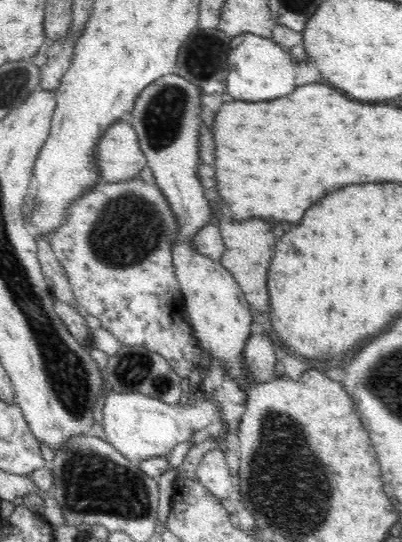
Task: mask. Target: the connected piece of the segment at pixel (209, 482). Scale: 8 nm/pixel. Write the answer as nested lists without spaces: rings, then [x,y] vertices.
[[[211,449],[203,455],[198,469],[197,478],[216,498],[229,501],[233,489],[233,475],[227,467],[225,455],[221,449]]]

